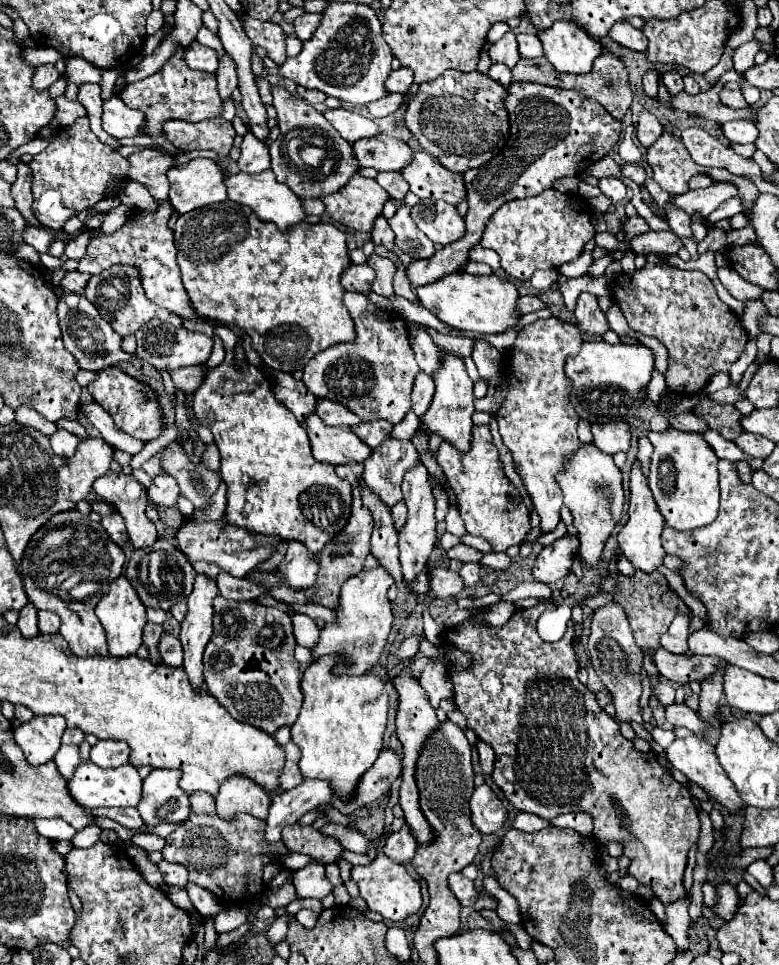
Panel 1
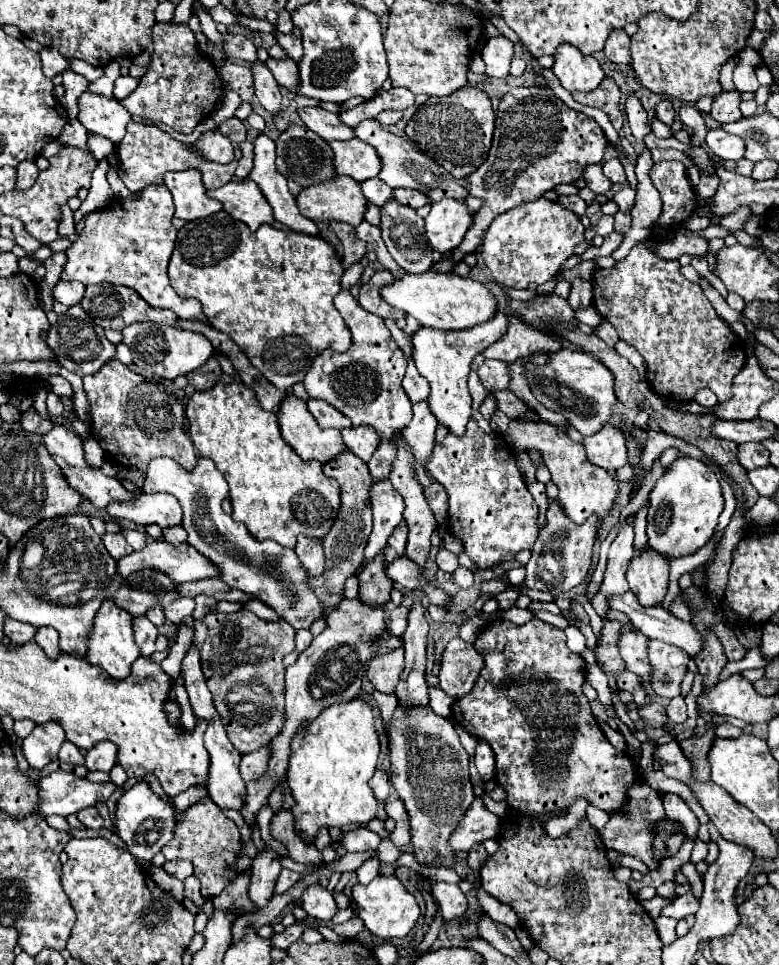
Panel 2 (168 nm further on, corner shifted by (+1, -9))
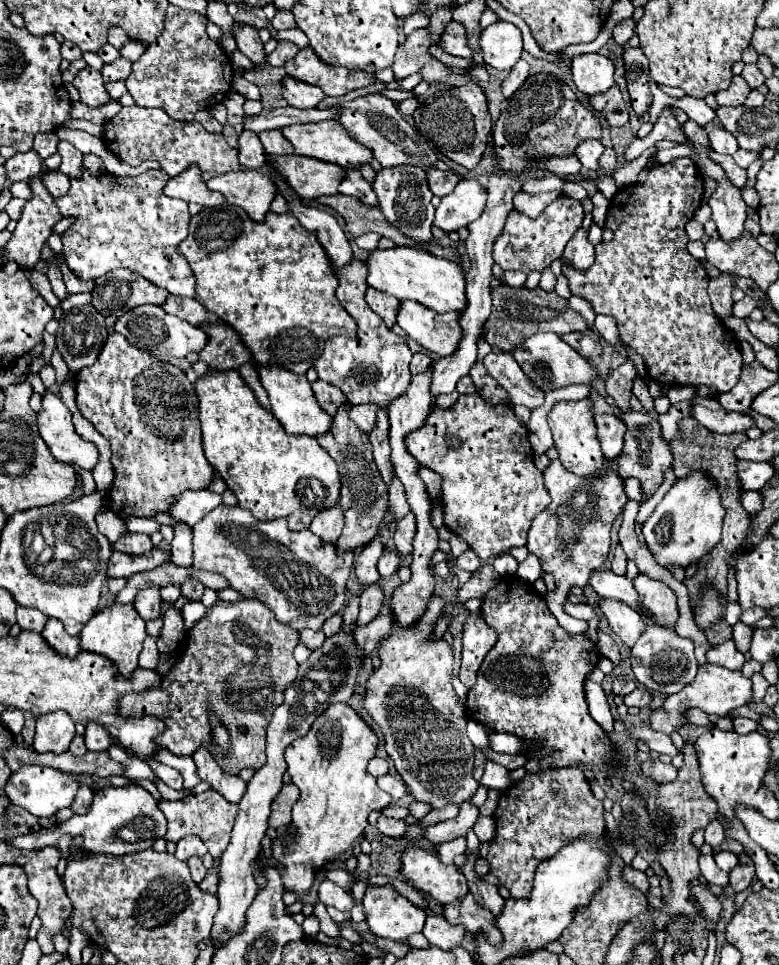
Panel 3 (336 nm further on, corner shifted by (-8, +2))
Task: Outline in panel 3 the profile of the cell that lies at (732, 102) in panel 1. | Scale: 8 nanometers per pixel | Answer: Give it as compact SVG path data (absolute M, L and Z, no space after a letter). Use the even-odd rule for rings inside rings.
M740 75L732 77L732 85L720 93L716 93L716 103L718 105L730 105L730 107L738 107L744 103L744 99L748 97L750 87L744 83L744 79Z

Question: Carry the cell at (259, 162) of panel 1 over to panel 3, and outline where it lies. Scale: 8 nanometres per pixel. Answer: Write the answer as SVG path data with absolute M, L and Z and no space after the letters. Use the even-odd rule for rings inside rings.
M242 131L238 137L238 161L246 169L258 169L264 165L266 151L258 139L256 133L252 131Z

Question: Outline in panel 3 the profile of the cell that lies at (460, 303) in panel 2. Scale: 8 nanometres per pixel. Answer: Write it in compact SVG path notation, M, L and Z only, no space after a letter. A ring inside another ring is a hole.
M392 247L370 251L370 255L364 259L364 265L368 269L366 283L396 299L418 301L436 313L446 313L452 309L460 311L466 307L464 271L460 265L448 259L434 257L426 251L418 251L412 247Z

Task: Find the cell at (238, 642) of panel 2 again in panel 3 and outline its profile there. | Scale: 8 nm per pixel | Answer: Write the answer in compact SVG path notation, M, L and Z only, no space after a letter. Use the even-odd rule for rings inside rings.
M240 599L236 603L216 603L208 613L188 631L186 645L182 647L178 661L172 669L162 675L160 689L146 689L144 693L128 693L120 699L120 717L144 717L154 715L164 721L166 731L156 737L156 745L168 749L174 755L192 755L196 749L206 747L214 761L228 775L238 775L240 769L252 767L260 769L266 761L266 725L272 711L282 705L284 691L294 683L298 673L298 663L292 657L292 649L298 645L298 633L288 625L276 621L272 611L256 599ZM216 715L218 721L230 733L228 751L214 743L210 733L208 717Z

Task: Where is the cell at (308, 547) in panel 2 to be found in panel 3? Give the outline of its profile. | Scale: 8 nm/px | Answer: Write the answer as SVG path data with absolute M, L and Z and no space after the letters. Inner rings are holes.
M340 505L320 511L310 523L312 533L316 533L320 539L324 539L328 543L336 543L336 539L342 533L342 527L344 527L344 513L342 513Z

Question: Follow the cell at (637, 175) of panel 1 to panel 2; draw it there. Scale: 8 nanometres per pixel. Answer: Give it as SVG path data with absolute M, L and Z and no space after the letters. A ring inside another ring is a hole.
M617 158L607 160L607 162L603 164L603 174L605 174L613 184L625 184L625 182L627 182L625 168L623 168L623 164L621 164Z

